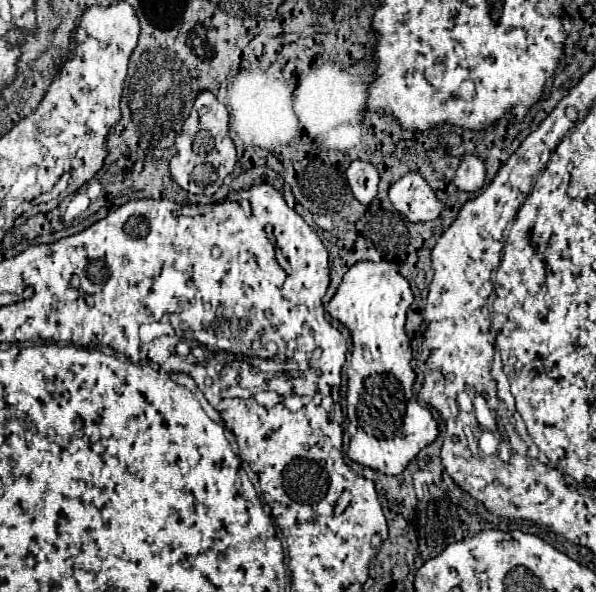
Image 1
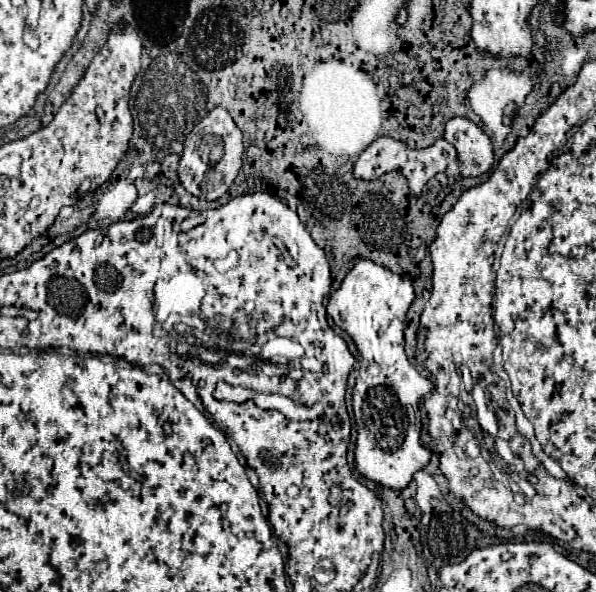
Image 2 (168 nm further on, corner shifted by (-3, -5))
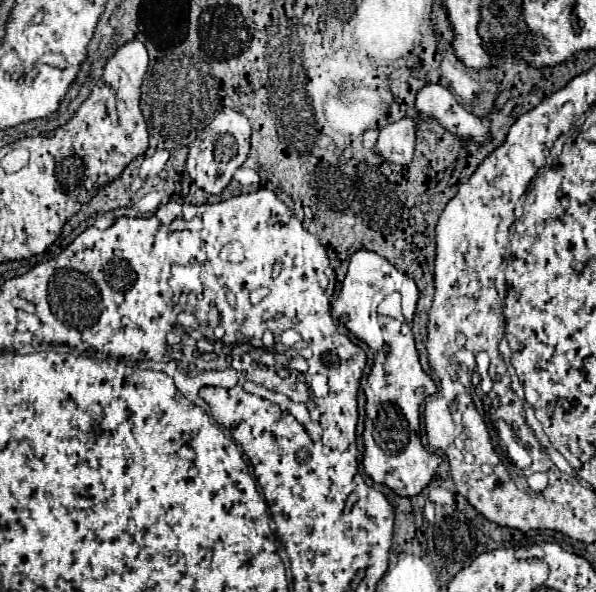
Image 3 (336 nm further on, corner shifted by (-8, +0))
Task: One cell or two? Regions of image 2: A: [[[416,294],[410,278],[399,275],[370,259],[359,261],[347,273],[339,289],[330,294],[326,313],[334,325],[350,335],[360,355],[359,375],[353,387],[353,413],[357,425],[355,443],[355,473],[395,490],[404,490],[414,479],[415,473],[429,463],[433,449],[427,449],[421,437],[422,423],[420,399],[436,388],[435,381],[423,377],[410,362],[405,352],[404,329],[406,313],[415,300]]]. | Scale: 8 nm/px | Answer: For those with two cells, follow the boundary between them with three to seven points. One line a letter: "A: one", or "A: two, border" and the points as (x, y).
A: one

